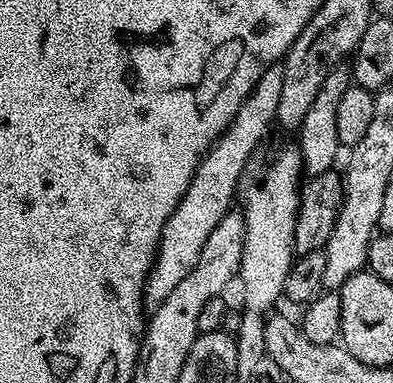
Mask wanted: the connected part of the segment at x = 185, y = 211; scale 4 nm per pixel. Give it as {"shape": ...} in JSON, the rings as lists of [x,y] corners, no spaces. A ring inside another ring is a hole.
{"shape":[[[274,64],[257,82],[257,86],[249,94],[249,98],[237,110],[227,131],[215,141],[197,166],[181,202],[173,210],[173,214],[165,222],[159,246],[155,249],[155,265],[147,277],[145,300],[154,306],[169,298],[169,294],[185,279],[185,274],[197,266],[197,258],[201,255],[201,246],[213,234],[213,226],[221,222],[227,213],[232,211],[231,199],[236,199],[239,179],[247,168],[247,159],[255,152],[259,139],[267,132],[270,124],[276,123],[277,102],[281,102],[281,82],[284,65]]]}

